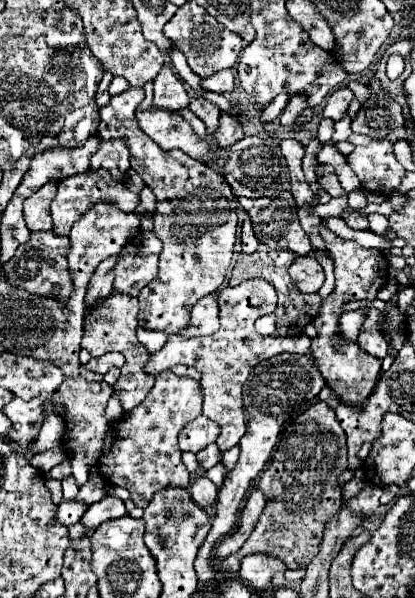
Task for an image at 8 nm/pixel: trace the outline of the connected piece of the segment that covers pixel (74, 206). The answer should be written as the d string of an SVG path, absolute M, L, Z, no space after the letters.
M100 169L100 171L86 171L86 173L80 173L80 175L74 175L74 177L68 177L68 179L62 179L58 181L58 191L56 191L56 197L52 201L52 221L54 221L54 233L58 235L68 235L72 225L90 209L94 207L96 203L112 203L116 205L118 209L126 211L126 213L134 213L134 209L138 207L140 203L140 197L132 191L126 189L124 183L120 181L114 181L110 177L108 171Z

